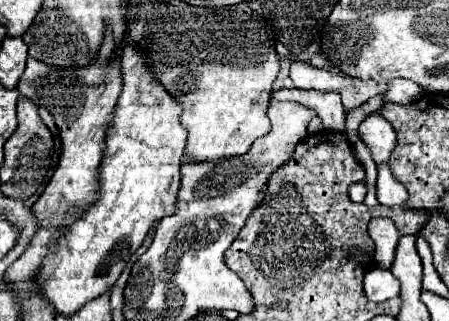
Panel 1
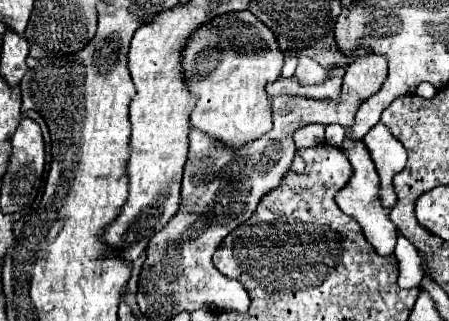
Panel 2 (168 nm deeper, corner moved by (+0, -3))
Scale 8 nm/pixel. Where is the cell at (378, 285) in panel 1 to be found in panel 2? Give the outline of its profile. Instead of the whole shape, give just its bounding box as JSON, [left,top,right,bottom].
[394,235,426,289]

